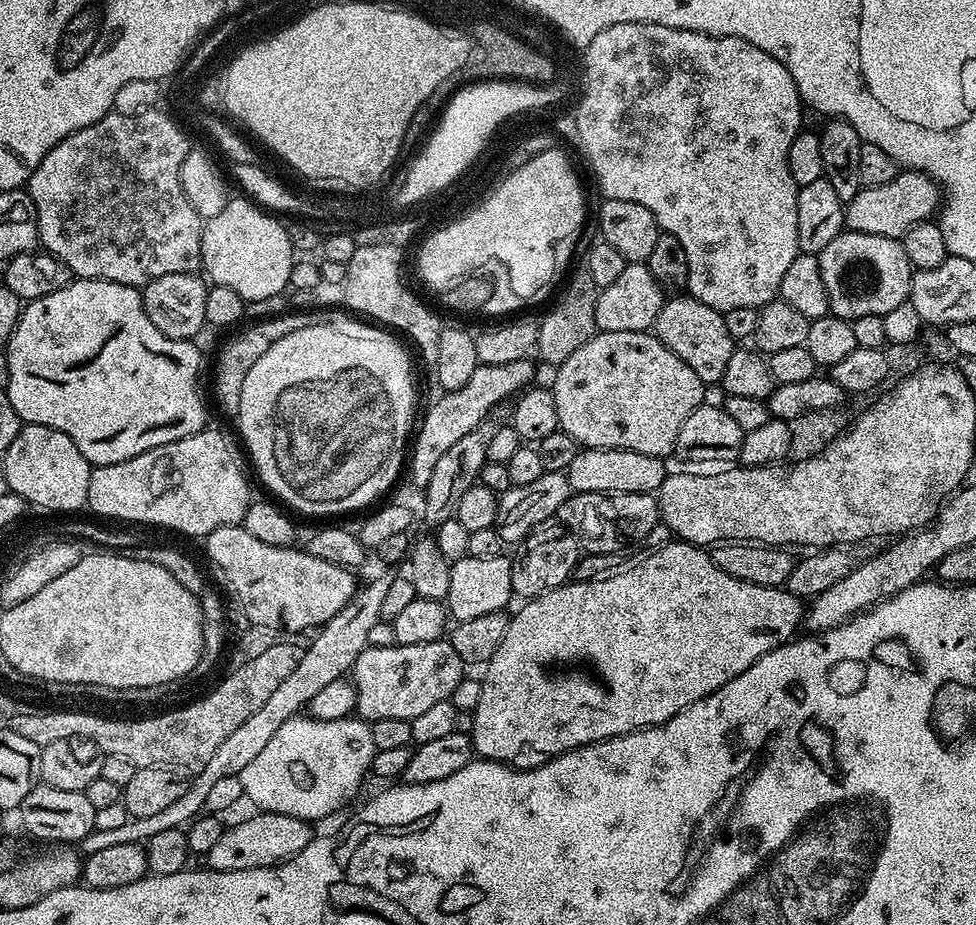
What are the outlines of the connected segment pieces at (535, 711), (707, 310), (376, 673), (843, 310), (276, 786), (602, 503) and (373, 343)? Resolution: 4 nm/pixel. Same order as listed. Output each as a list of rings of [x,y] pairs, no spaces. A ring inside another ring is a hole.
[[[669,542],[647,554],[649,556],[641,564],[636,564],[625,572],[613,571],[612,575],[605,576],[602,580],[569,582],[537,596],[534,600],[521,603],[516,616],[514,612],[509,619],[506,634],[502,634],[502,642],[498,642],[498,650],[494,650],[483,669],[484,676],[482,675],[480,680],[482,698],[478,698],[478,706],[472,713],[474,730],[470,733],[472,751],[477,757],[512,762],[515,761],[515,756],[522,755],[529,748],[532,752],[545,752],[543,755],[551,758],[559,756],[561,752],[596,744],[599,740],[609,740],[615,736],[625,736],[628,732],[637,732],[639,728],[653,728],[655,724],[665,724],[674,718],[674,714],[686,710],[686,706],[706,699],[714,690],[730,682],[730,678],[742,674],[742,670],[758,662],[762,654],[774,650],[779,644],[787,644],[797,635],[796,627],[801,627],[806,608],[801,597],[789,592],[787,587],[767,588],[761,584],[734,578],[726,574],[726,570],[718,567],[703,547],[694,544]]]
[[[676,294],[665,299],[662,310],[658,310],[658,318],[654,325],[654,334],[666,345],[706,386],[720,384],[722,374],[726,374],[726,362],[730,362],[730,354],[734,341],[730,330],[726,330],[724,313],[706,306],[706,302],[698,302],[687,294]]]
[[[444,638],[414,646],[396,643],[385,648],[367,647],[362,654],[358,654],[350,673],[350,678],[356,686],[356,712],[368,722],[382,718],[402,718],[412,721],[428,707],[451,698],[454,686],[458,686],[458,682],[465,679],[465,676],[466,665],[458,658],[451,642]]]
[[[845,230],[818,253],[818,259],[833,316],[850,321],[866,318],[866,314],[884,317],[890,310],[903,309],[910,297],[914,269],[897,237]]]
[[[308,714],[291,716],[278,726],[258,758],[240,772],[244,800],[262,812],[286,814],[309,822],[324,820],[359,790],[376,753],[372,729],[363,719],[314,720]]]
[[[573,492],[562,502],[558,520],[571,530],[585,553],[612,556],[627,544],[647,541],[650,530],[661,523],[660,502],[650,492]]]
[[[348,320],[342,321],[341,324],[322,322],[318,326],[294,330],[294,334],[278,338],[278,342],[274,342],[274,346],[270,346],[270,350],[266,350],[266,354],[262,354],[258,362],[254,362],[254,367],[246,374],[246,382],[242,382],[238,409],[240,436],[252,455],[252,464],[256,467],[261,482],[273,492],[271,495],[277,501],[283,502],[289,509],[297,508],[308,516],[336,516],[339,512],[352,512],[355,508],[366,507],[367,504],[375,505],[375,500],[395,482],[400,467],[403,464],[405,467],[406,464],[406,449],[409,447],[410,433],[414,428],[412,407],[416,404],[416,388],[412,385],[412,364],[408,361],[407,350],[395,340],[397,337],[391,331],[368,322],[360,323],[364,324],[351,324]]]

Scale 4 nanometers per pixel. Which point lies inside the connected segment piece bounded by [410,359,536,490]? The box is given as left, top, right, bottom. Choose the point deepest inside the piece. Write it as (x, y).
(458, 413)

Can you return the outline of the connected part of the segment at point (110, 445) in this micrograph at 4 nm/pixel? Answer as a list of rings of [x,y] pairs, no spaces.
[[[76,278],[71,284],[62,286],[62,290],[54,290],[54,294],[46,294],[46,298],[29,300],[21,307],[16,328],[6,345],[10,362],[10,378],[6,391],[10,398],[10,406],[14,406],[24,424],[50,426],[54,430],[62,430],[62,434],[66,434],[66,438],[70,438],[70,442],[74,442],[74,446],[82,450],[88,463],[93,466],[126,462],[138,454],[146,454],[146,450],[154,450],[158,446],[178,442],[190,434],[203,432],[209,423],[208,416],[204,413],[204,400],[196,389],[196,379],[200,376],[200,352],[196,346],[191,340],[166,338],[166,334],[162,334],[162,330],[158,330],[158,326],[154,326],[154,322],[146,318],[144,297],[139,287],[109,280]]]

